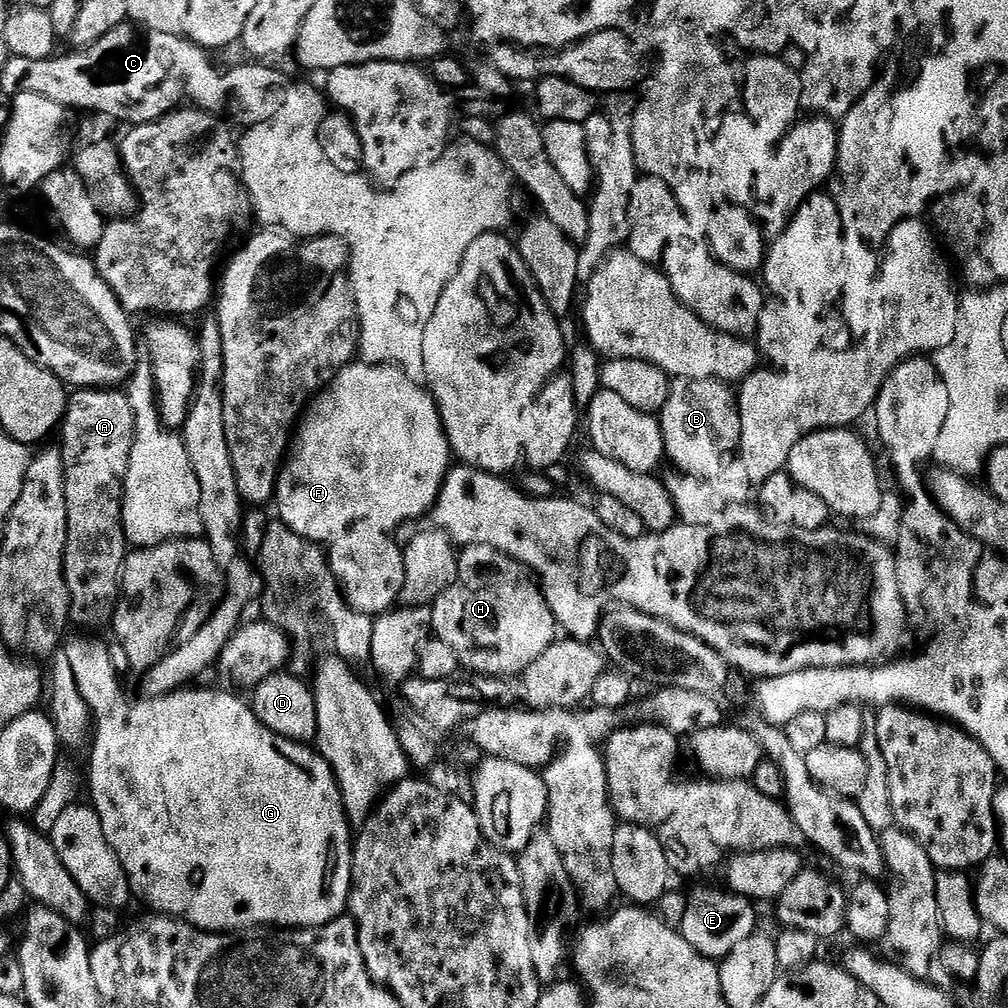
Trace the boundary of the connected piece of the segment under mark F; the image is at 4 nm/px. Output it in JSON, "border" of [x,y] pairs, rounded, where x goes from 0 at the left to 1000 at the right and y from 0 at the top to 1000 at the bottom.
{"border":[[[350,359],[335,369],[333,373],[325,380],[325,384],[320,386],[307,400],[300,416],[297,418],[296,424],[292,429],[292,436],[288,441],[288,451],[285,453],[284,459],[279,463],[278,475],[274,478],[273,499],[278,499],[277,515],[281,516],[288,526],[292,527],[303,537],[313,538],[314,541],[324,541],[333,535],[342,523],[341,514],[345,516],[345,508],[341,508],[341,504],[349,502],[349,500],[393,500],[391,504],[401,504],[401,500],[411,502],[411,510],[417,511],[418,514],[424,513],[429,507],[429,503],[433,501],[433,495],[437,492],[437,484],[440,481],[439,476],[429,476],[429,460],[421,460],[421,456],[393,456],[393,448],[417,448],[417,444],[425,444],[425,448],[429,448],[429,444],[440,444],[440,439],[444,438],[444,433],[440,430],[440,420],[437,417],[437,406],[433,403],[433,398],[420,384],[416,385],[407,374],[393,363],[382,363],[379,361],[363,361],[360,359]]]}

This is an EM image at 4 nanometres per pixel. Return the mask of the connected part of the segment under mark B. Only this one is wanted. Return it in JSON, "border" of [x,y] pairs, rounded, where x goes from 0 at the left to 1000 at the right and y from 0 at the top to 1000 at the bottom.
{"border":[[[675,373],[668,376],[663,387],[663,397],[655,406],[653,416],[659,432],[660,453],[671,459],[672,469],[705,477],[708,474],[706,468],[714,464],[714,456],[720,459],[731,451],[736,431],[731,390],[716,377],[683,376]]]}

